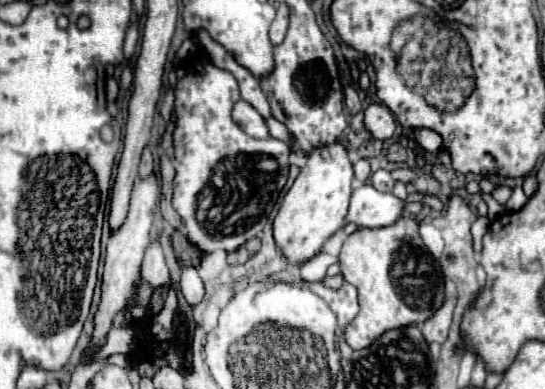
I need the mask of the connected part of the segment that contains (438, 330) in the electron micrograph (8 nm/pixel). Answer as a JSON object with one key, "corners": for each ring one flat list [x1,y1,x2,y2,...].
{"corners":[[446,296,444,304,434,312,434,316,430,316,426,322,422,322,422,334,424,334,426,342,442,344,446,340,448,328,450,328,450,322,452,322,454,304,456,304,456,298]]}

